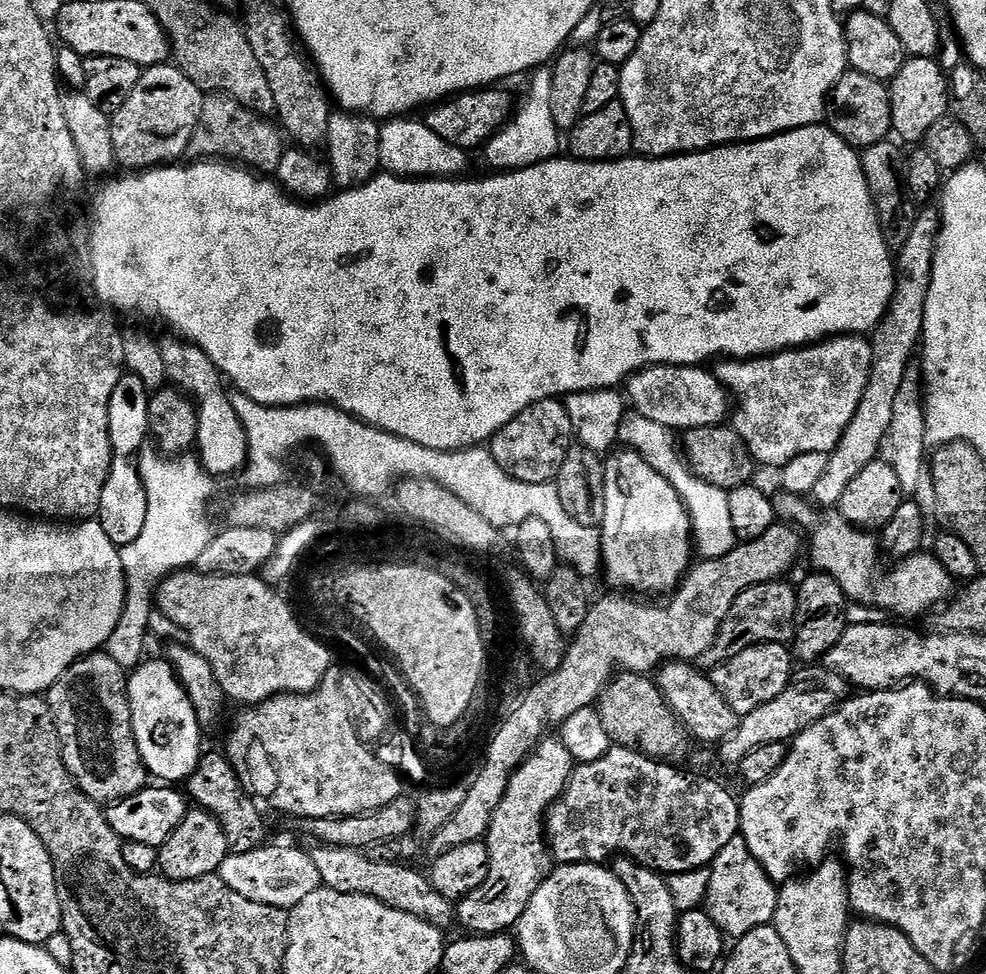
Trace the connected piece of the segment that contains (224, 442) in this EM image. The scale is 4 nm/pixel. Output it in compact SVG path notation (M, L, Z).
M168 334L165 340L161 339L159 348L167 383L180 389L196 406L198 426L194 448L200 465L214 478L228 476L231 472L239 473L248 462L248 435L234 410L224 377L197 344L190 344L175 334Z

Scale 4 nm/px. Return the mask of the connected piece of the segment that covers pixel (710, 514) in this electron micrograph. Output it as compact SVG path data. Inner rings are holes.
M628 414L620 424L619 443L637 452L646 463L654 466L654 470L658 470L658 474L666 477L670 486L674 486L676 493L684 499L688 517L692 519L694 548L703 559L722 558L722 554L730 554L730 550L736 548L738 539L730 520L728 493L718 486L710 486L702 482L702 478L692 473L687 460L681 455L682 448L678 443L677 433L673 429L658 426L658 422L650 422L650 418L645 416Z

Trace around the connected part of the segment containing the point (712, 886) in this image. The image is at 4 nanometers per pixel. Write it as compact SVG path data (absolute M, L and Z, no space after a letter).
M737 835L709 866L711 874L704 911L727 937L737 940L754 928L769 926L777 914L779 887L766 874L764 867L754 858L744 836Z

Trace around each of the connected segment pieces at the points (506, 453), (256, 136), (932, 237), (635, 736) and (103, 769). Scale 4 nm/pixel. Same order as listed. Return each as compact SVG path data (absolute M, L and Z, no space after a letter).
M552 397L527 407L495 433L490 441L492 457L506 473L531 485L553 483L562 468L574 437L563 401Z
M208 94L205 95L202 118L198 118L187 155L192 158L227 158L257 174L275 174L285 149L285 137L271 119L246 110L246 106L234 102L234 98L229 96Z
M935 207L928 208L917 215L912 222L912 229L906 238L906 246L898 249L894 260L896 285L894 294L888 303L888 313L884 315L879 328L871 333L872 342L872 377L868 379L868 389L864 392L856 416L848 429L842 434L838 446L829 455L829 465L825 474L814 486L811 499L820 506L839 505L842 494L850 482L854 481L868 463L877 459L883 436L891 428L894 417L894 400L898 397L907 370L913 363L912 355L917 355L924 335L926 322L926 298L930 294L930 282L936 257L936 241L940 234L942 221Z
M638 672L613 675L600 693L598 711L613 745L629 748L655 760L672 762L688 748L689 733L660 692L657 681Z
M107 651L92 652L74 662L70 670L66 670L62 678L58 678L54 687L48 689L46 699L58 730L60 753L66 770L70 770L70 774L76 779L76 785L91 800L97 802L125 800L146 787L150 773L142 762L142 754L138 754L138 742L134 738L126 669L118 666L118 662L114 662L114 658L110 658Z

